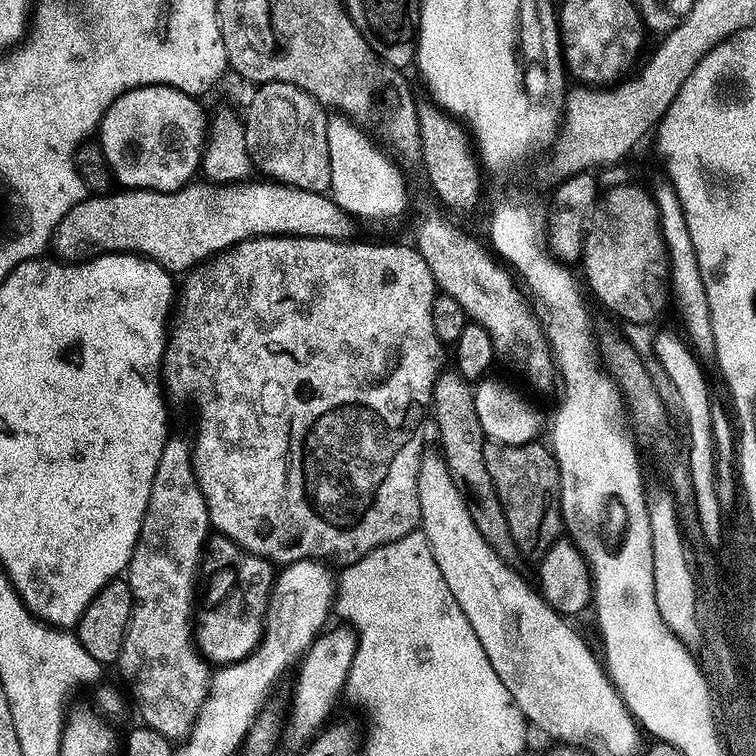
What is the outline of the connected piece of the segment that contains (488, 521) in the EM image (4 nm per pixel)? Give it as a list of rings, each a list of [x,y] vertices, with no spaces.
[[[441,371],[432,387],[430,420],[436,423],[436,436],[440,439],[438,451],[450,470],[450,478],[454,478],[454,486],[458,486],[458,491],[462,493],[462,502],[466,502],[466,510],[470,510],[474,526],[478,526],[478,534],[486,538],[488,545],[501,559],[512,562],[518,556],[516,543],[510,534],[510,522],[506,522],[502,502],[494,490],[494,482],[490,482],[490,473],[486,470],[486,437],[482,430],[482,422],[478,422],[478,410],[474,406],[475,397],[473,385],[461,372]]]

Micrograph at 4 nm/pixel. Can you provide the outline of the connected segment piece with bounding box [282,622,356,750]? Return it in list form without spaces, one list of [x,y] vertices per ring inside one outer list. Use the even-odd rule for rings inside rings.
[[[340,622],[337,628],[329,627],[316,637],[299,661],[300,677],[296,680],[296,689],[292,692],[292,709],[286,712],[282,740],[290,747],[303,749],[317,732],[325,727],[328,715],[336,704],[336,699],[346,688],[348,671],[354,662],[356,653],[356,629]]]

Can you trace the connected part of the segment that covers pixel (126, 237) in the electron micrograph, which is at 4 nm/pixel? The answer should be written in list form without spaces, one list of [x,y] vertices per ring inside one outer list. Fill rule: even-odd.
[[[189,182],[184,187],[174,190],[173,192],[155,192],[154,190],[146,190],[145,188],[130,188],[127,190],[113,190],[107,194],[92,194],[87,198],[80,200],[73,208],[62,218],[62,222],[58,222],[56,233],[52,236],[51,247],[56,248],[55,255],[64,262],[83,262],[91,260],[97,256],[106,256],[113,252],[127,252],[134,256],[144,256],[148,260],[153,260],[155,264],[161,264],[169,274],[187,273],[196,267],[197,264],[229,249],[233,244],[238,244],[242,240],[255,240],[258,236],[317,236],[318,238],[326,238],[327,240],[343,240],[351,241],[353,217],[341,210],[332,199],[331,195],[322,192],[311,192],[310,190],[302,190],[301,188],[291,188],[288,184],[279,182],[264,182],[266,184],[252,184],[253,182],[224,182],[217,186],[212,182],[203,182],[204,184],[196,184],[197,182]]]

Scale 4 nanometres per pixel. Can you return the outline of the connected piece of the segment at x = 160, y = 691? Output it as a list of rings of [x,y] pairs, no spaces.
[[[176,434],[169,435],[168,441],[164,443],[162,458],[158,458],[158,470],[154,470],[154,486],[150,486],[150,502],[146,506],[146,514],[142,518],[142,526],[138,534],[138,542],[132,551],[132,557],[126,569],[126,579],[130,590],[132,591],[132,613],[130,622],[126,630],[124,645],[120,651],[118,669],[124,675],[124,680],[128,683],[128,688],[132,691],[132,696],[136,699],[136,704],[140,707],[140,720],[145,725],[158,731],[171,742],[184,742],[191,736],[193,728],[196,726],[196,719],[200,716],[200,711],[204,708],[204,702],[208,699],[208,689],[212,687],[213,669],[203,656],[200,655],[200,649],[196,647],[194,639],[194,609],[198,604],[198,577],[202,572],[202,561],[206,551],[206,545],[210,535],[210,521],[208,518],[208,507],[206,498],[196,481],[194,466],[192,465],[192,446],[191,443]]]

